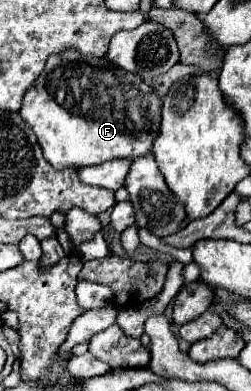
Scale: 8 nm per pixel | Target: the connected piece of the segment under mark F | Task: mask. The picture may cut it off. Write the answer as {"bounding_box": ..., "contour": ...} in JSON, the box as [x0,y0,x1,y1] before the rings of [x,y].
{"bounding_box":[21,49,163,191],"contour":[[[69,49],[69,53],[63,55],[63,65],[43,71],[39,75],[39,81],[33,85],[33,89],[27,91],[27,95],[23,97],[21,117],[33,127],[39,145],[43,147],[43,153],[47,161],[53,165],[53,169],[57,171],[63,171],[67,167],[79,169],[79,177],[87,185],[117,191],[125,187],[125,177],[131,167],[129,159],[143,157],[151,151],[161,125],[161,105],[163,101],[155,93],[153,85],[145,83],[139,75],[127,73],[103,57],[85,57],[79,51]]]}

